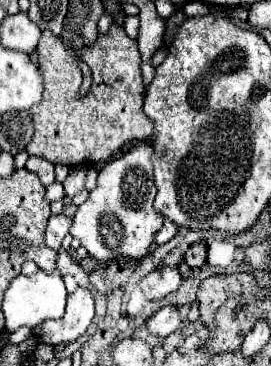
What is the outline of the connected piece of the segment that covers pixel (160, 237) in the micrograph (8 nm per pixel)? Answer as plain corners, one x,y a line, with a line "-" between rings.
164,220
164,226
154,234
154,244
164,244
176,234
176,224
172,220

